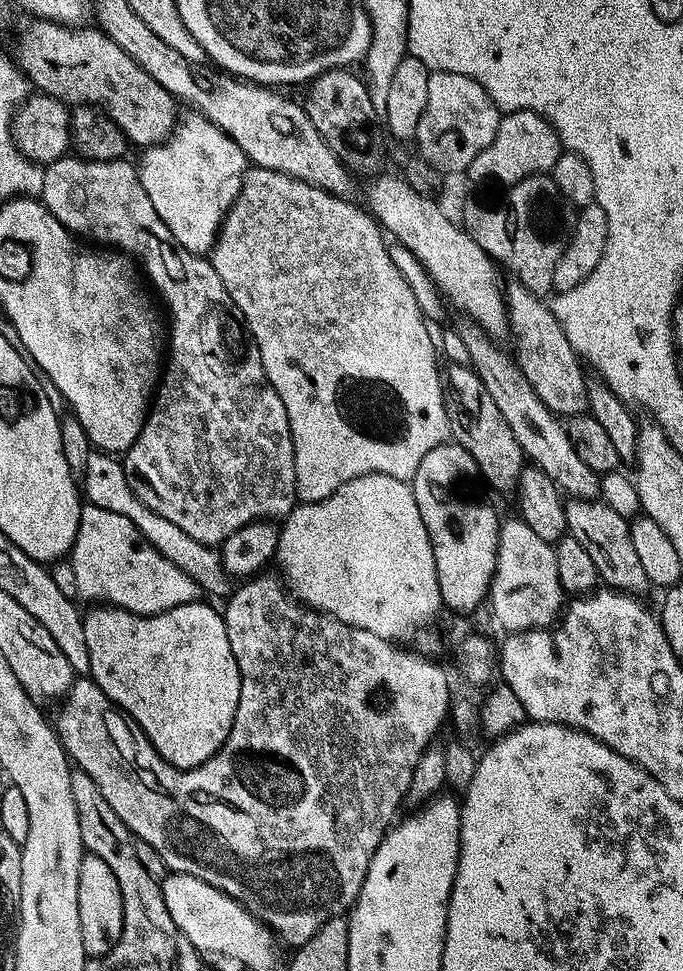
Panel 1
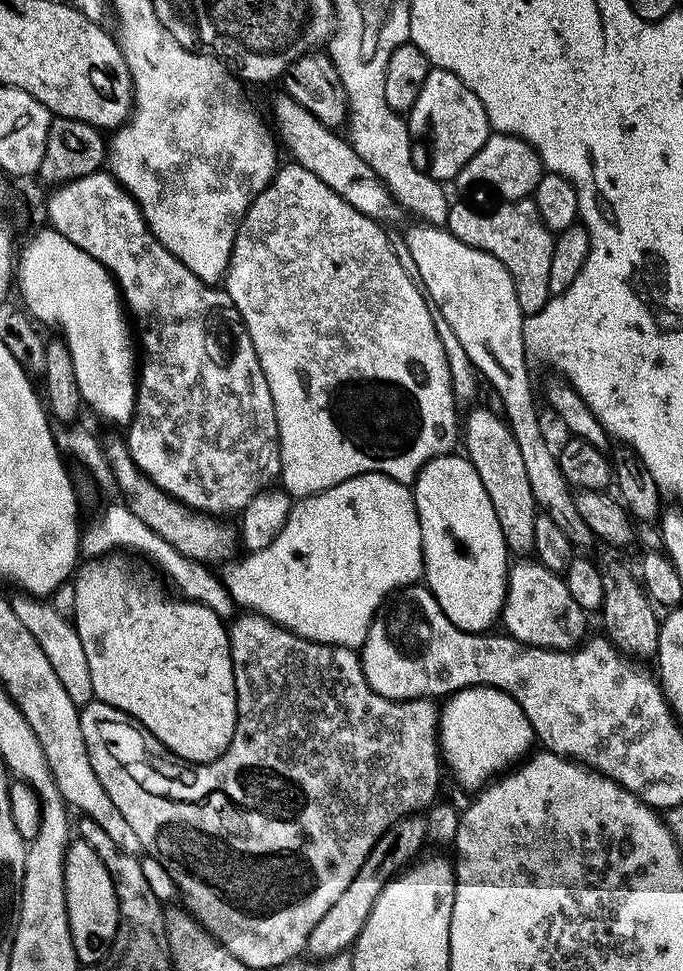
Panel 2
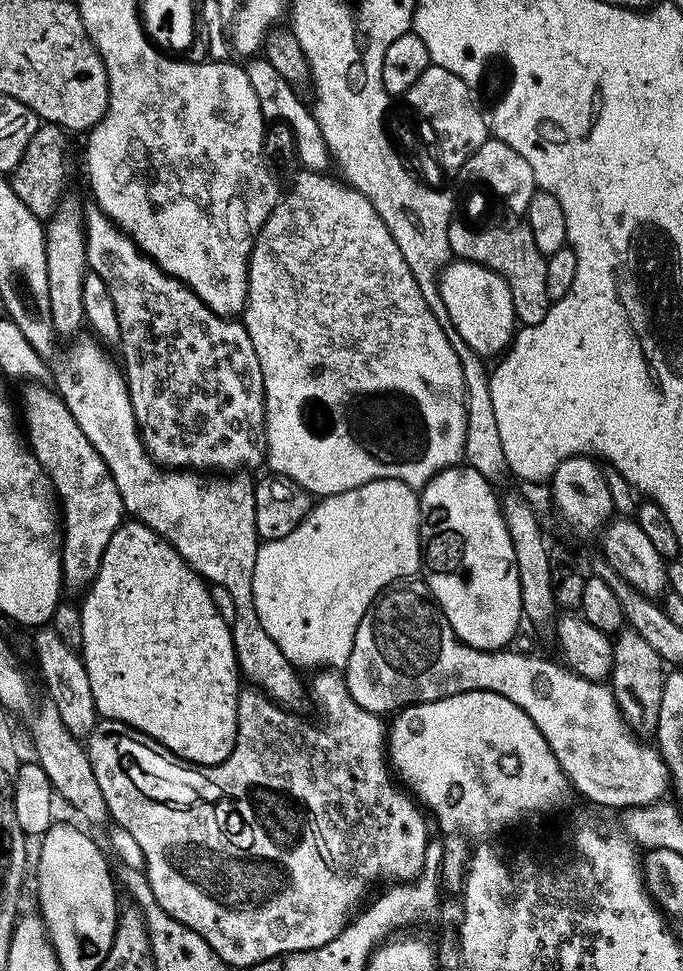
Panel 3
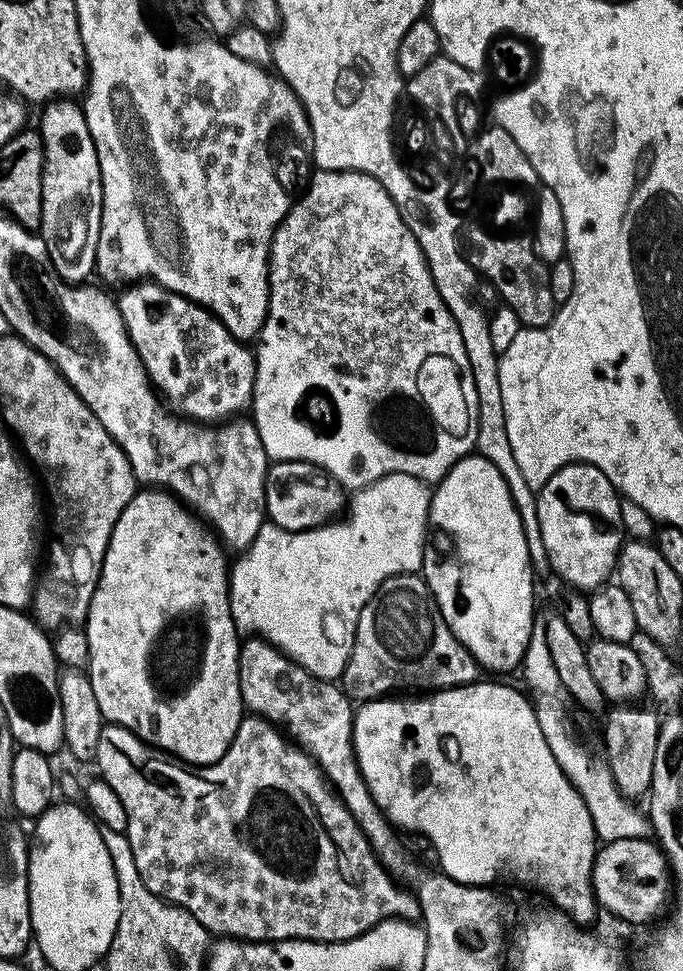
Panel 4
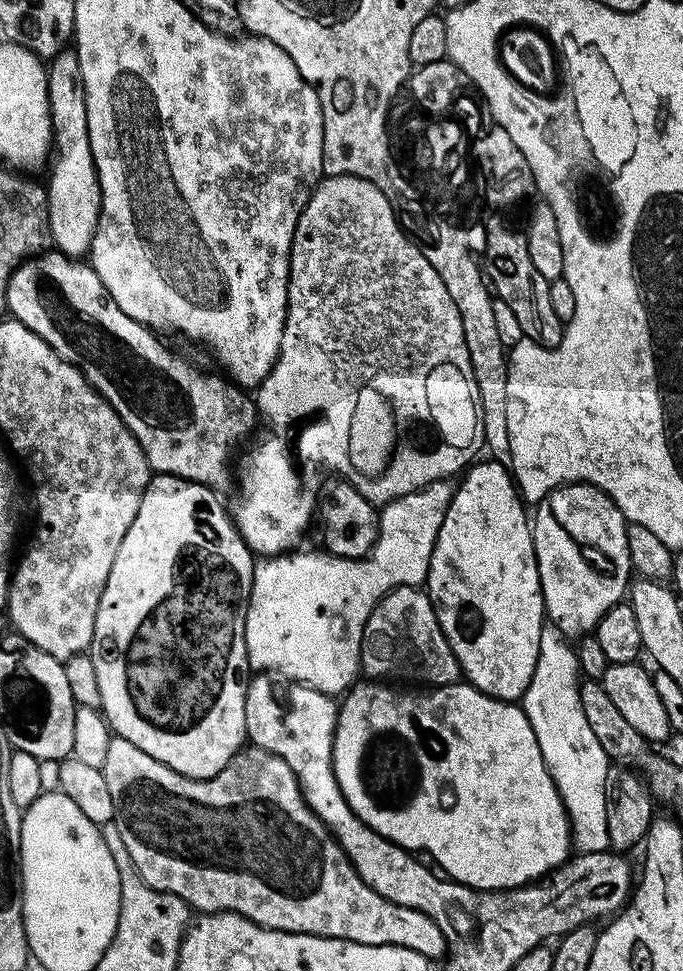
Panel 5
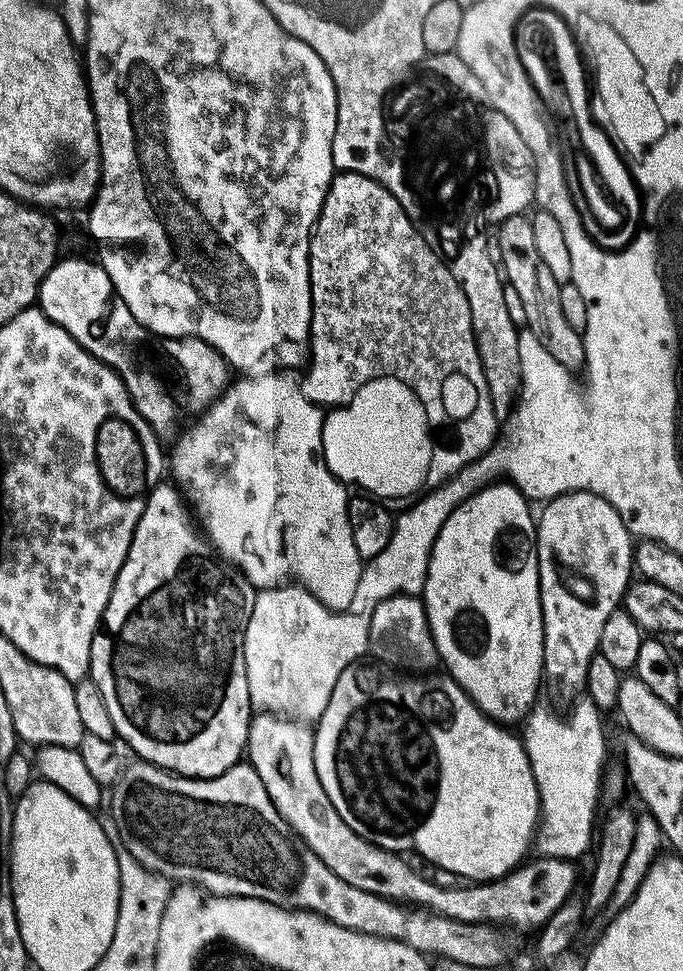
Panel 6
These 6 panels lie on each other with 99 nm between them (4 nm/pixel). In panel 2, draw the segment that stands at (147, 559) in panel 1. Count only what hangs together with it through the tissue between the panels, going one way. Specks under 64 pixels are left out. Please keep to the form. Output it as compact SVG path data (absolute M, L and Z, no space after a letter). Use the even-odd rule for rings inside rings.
M122 502L106 507L100 514L98 520L85 525L81 533L81 555L86 558L99 558L115 552L127 552L132 550L146 556L154 562L162 571L164 576L177 588L179 595L186 600L193 600L195 604L206 606L218 614L218 618L225 622L231 621L234 616L234 601L228 588L224 585L223 579L216 576L209 565L203 564L200 560L191 560L174 550L170 542L166 542L160 535L155 534L142 518L138 518L128 506Z

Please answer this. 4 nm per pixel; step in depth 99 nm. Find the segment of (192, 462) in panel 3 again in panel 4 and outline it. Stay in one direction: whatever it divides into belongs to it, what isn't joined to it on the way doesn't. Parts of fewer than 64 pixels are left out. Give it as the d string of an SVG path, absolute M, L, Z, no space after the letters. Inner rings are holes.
M136 282L125 288L128 289L118 296L122 320L133 348L144 363L144 373L152 381L152 387L166 401L167 407L177 417L205 426L247 413L256 381L256 357L253 349L245 341L236 340L234 334L230 334L224 323L207 308L201 308L193 300L187 300L161 284Z

